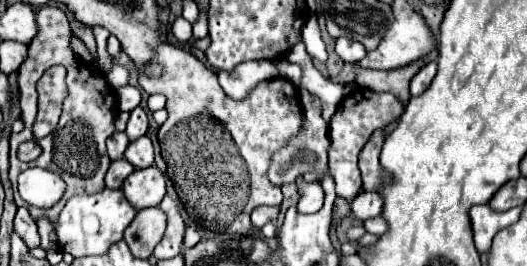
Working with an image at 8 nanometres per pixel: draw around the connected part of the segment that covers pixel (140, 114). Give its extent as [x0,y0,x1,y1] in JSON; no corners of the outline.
[125,107,147,141]

